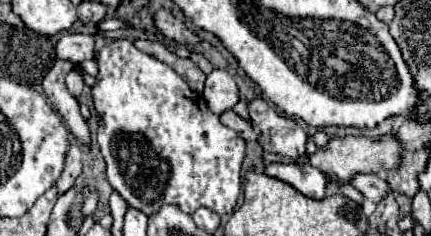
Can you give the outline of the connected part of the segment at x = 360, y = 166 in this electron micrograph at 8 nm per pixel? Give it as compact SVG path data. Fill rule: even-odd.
M392 134L384 136L380 142L374 142L370 138L332 138L324 148L320 148L314 156L308 158L312 166L316 166L322 172L332 172L340 178L340 182L348 182L348 178L352 178L352 174L358 172L372 172L376 174L380 168L390 170L392 166L396 166L396 162L400 162L400 144L396 142L396 138L392 138Z

